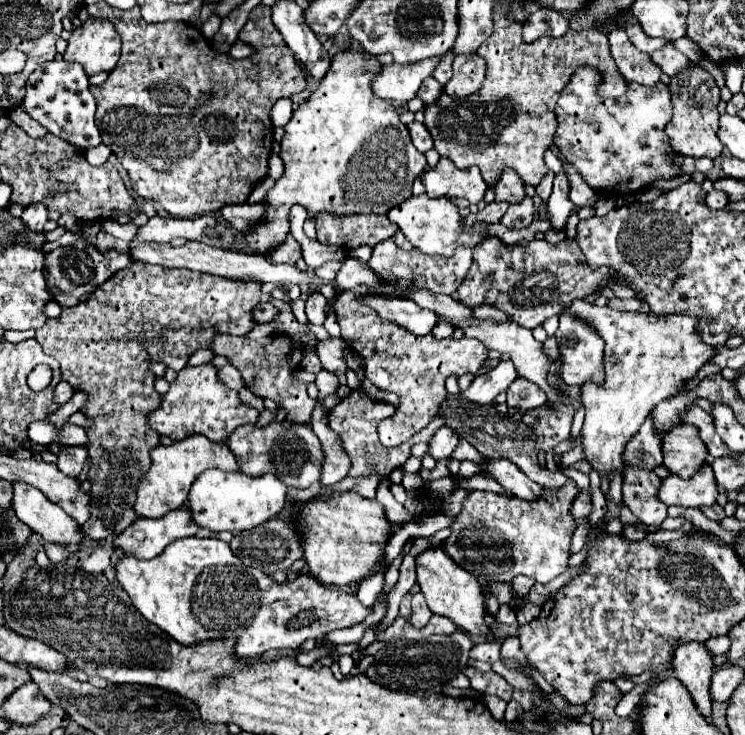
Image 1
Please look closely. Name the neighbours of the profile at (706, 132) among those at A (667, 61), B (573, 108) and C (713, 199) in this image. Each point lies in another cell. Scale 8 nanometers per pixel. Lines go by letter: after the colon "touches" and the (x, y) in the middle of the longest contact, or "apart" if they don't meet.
A: touches (682, 69)
B: touches (669, 120)
C: apart

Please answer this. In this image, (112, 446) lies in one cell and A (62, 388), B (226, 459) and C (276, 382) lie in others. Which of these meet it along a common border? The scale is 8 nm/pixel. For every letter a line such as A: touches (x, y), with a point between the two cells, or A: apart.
A: touches (69, 383)
B: touches (140, 479)
C: touches (228, 335)

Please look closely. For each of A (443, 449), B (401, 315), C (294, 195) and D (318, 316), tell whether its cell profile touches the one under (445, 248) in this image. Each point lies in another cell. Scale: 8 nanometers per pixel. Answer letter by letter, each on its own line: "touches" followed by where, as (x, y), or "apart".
A: apart
B: apart
C: touches (398, 204)
D: apart

